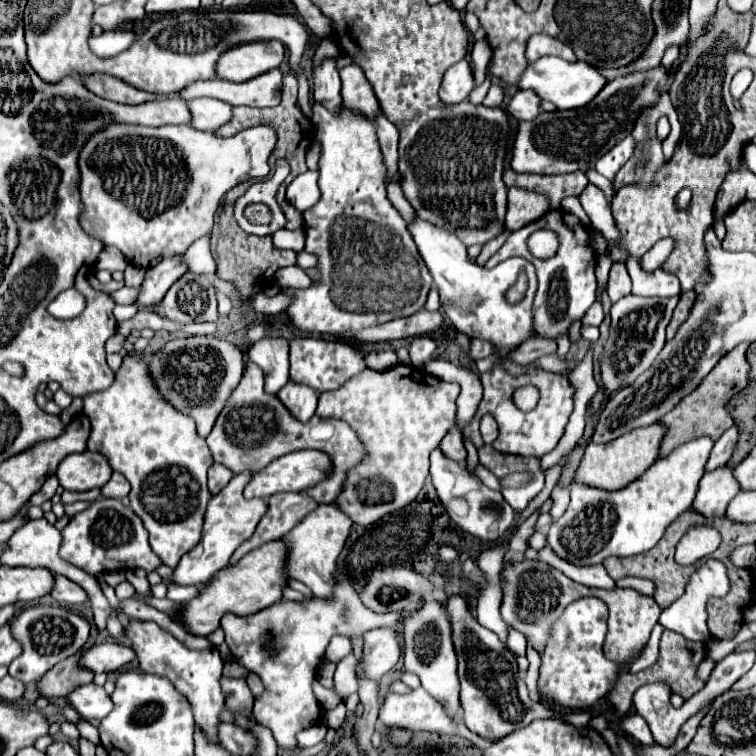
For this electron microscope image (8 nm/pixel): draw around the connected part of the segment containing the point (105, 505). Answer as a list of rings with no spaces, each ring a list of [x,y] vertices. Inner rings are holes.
[[[98,498],[84,512],[70,518],[68,526],[62,530],[60,556],[72,566],[82,568],[92,576],[100,576],[108,570],[134,570],[142,568],[154,572],[162,566],[160,558],[152,552],[148,544],[148,532],[144,530],[142,520],[120,500]]]

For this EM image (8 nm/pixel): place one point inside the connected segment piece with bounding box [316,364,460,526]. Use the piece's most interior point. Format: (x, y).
(399, 435)

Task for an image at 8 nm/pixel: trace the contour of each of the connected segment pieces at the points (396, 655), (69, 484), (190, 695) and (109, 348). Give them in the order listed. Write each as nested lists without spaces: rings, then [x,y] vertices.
[[[376,628],[364,634],[364,674],[380,680],[402,658],[402,636],[396,628]]]
[[[92,452],[82,454],[70,454],[60,462],[56,476],[60,480],[60,486],[70,492],[84,492],[92,488],[102,488],[112,474],[112,468],[108,466],[106,458]]]
[[[130,620],[126,624],[126,636],[132,642],[132,648],[136,650],[138,662],[142,672],[146,674],[156,674],[168,678],[174,688],[190,702],[192,714],[196,724],[214,740],[216,738],[216,726],[218,726],[218,714],[224,710],[222,702],[222,692],[220,692],[220,676],[222,676],[222,658],[216,648],[206,648],[206,650],[190,650],[181,642],[178,642],[170,632],[162,630],[156,622],[140,622],[140,620]]]
[[[116,333],[112,337],[110,337],[105,343],[105,350],[107,354],[120,352],[123,348],[123,342],[125,341],[125,337],[120,333]]]

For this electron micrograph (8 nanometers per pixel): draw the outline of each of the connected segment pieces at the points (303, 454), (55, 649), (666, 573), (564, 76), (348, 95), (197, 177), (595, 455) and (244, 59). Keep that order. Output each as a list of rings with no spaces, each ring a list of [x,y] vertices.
[[[298,450],[298,452],[286,454],[282,458],[276,458],[264,470],[256,472],[252,476],[250,484],[244,488],[244,498],[268,500],[272,494],[278,494],[278,492],[302,492],[302,490],[316,486],[324,478],[328,478],[330,470],[332,470],[332,460],[328,458],[328,454],[324,454],[320,450]]]
[[[46,604],[26,608],[12,620],[10,628],[12,628],[12,636],[22,646],[22,654],[14,658],[10,664],[10,676],[22,680],[24,684],[30,684],[30,682],[38,684],[44,672],[54,668],[64,658],[82,650],[90,636],[90,624],[86,622],[86,618],[82,618],[80,614],[68,608],[46,606]]]
[[[692,508],[686,510],[684,514],[680,514],[680,516],[666,528],[666,532],[664,532],[664,536],[660,538],[660,542],[658,542],[652,550],[648,550],[648,552],[644,552],[644,554],[628,556],[628,558],[606,558],[606,560],[604,560],[604,566],[606,566],[608,574],[610,574],[614,580],[620,580],[620,574],[638,574],[638,578],[650,578],[650,580],[654,582],[654,586],[656,586],[652,598],[656,600],[656,603],[662,609],[667,608],[676,598],[680,598],[680,594],[684,592],[684,586],[688,584],[692,572],[696,570],[696,566],[680,566],[680,564],[676,564],[676,560],[674,560],[674,548],[676,548],[680,536],[686,532],[688,526],[700,524],[700,520],[698,520],[700,516],[702,516],[702,514],[694,512]]]
[[[544,56],[536,60],[534,64],[528,64],[526,72],[522,74],[522,80],[518,82],[518,88],[532,88],[536,94],[540,94],[542,100],[552,102],[558,110],[574,110],[586,106],[602,88],[606,80],[604,76],[594,68],[588,66],[586,62],[564,62],[556,56]]]
[[[356,64],[344,66],[340,70],[340,78],[342,78],[342,102],[344,102],[344,106],[348,110],[360,112],[370,122],[376,122],[380,108],[378,108],[376,96],[372,92],[372,86],[366,80],[362,68]]]
[[[184,124],[166,125],[160,126],[160,128],[146,128],[146,126],[108,126],[106,130],[94,134],[88,140],[88,144],[84,146],[84,152],[80,154],[80,174],[82,174],[80,194],[82,194],[82,202],[84,202],[84,214],[80,216],[80,224],[84,224],[84,230],[88,234],[92,234],[94,238],[100,238],[104,242],[104,246],[118,248],[134,266],[152,268],[152,266],[156,266],[166,256],[184,254],[194,240],[198,240],[200,236],[208,234],[212,230],[214,214],[216,214],[216,210],[220,206],[222,196],[230,188],[242,184],[246,180],[252,180],[252,178],[264,178],[264,176],[268,176],[268,172],[270,172],[268,160],[270,160],[275,146],[276,132],[270,126],[254,126],[254,128],[248,128],[248,130],[240,132],[240,134],[230,136],[230,138],[218,138],[213,132],[196,130],[190,125]]]
[[[650,424],[650,426],[636,428],[632,432],[626,432],[606,444],[588,444],[586,454],[580,462],[580,468],[576,470],[574,482],[584,482],[588,486],[602,486],[606,490],[620,490],[628,486],[630,482],[634,482],[636,476],[644,474],[644,470],[658,460],[660,442],[666,430],[668,428],[664,424]]]
[[[250,42],[228,50],[220,58],[216,72],[218,78],[230,82],[248,82],[260,74],[266,74],[274,68],[280,68],[284,62],[284,44],[282,42]]]

